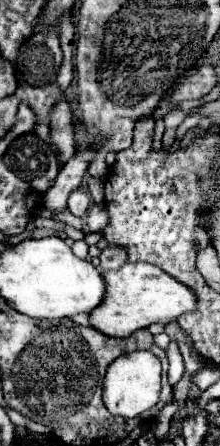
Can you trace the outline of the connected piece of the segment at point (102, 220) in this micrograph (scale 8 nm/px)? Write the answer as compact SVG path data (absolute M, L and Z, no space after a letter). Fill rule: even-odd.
M104 202L92 204L88 214L86 214L86 222L88 222L90 232L102 232L108 226L108 219L108 212Z

